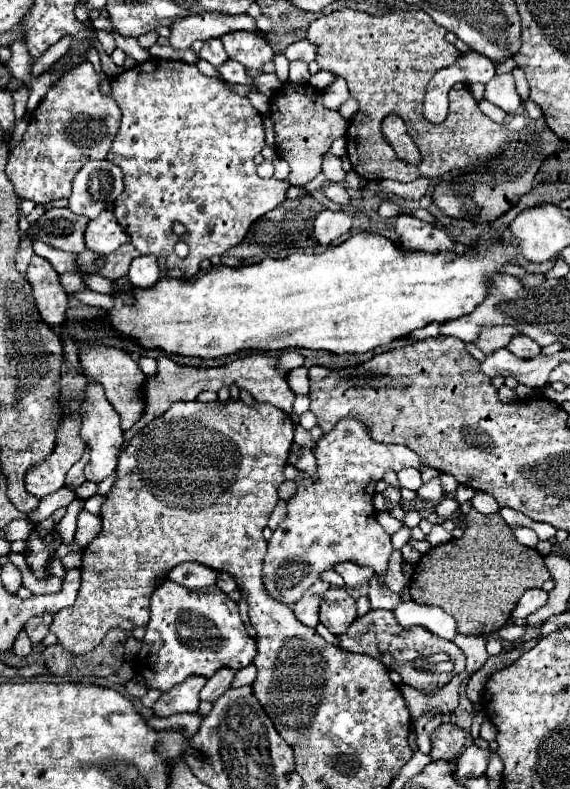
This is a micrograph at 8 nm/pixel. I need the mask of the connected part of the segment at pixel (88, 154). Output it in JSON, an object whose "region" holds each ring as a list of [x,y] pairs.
{"region":[[[89,61],[69,69],[31,115],[21,143],[9,153],[7,177],[19,199],[49,203],[71,195],[75,173],[91,159],[105,159],[119,131],[121,113],[113,97],[99,93],[99,77]]]}

